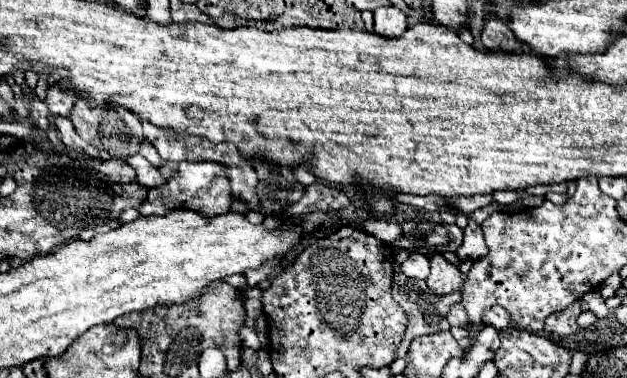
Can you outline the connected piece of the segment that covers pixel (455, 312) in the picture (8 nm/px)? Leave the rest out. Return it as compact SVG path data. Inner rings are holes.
M455 303L451 309L449 309L449 323L451 325L457 325L457 327L467 327L469 325L469 319L467 319L467 311Z

